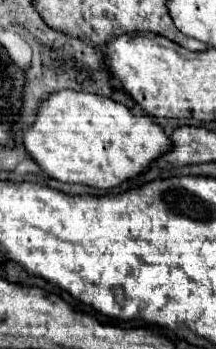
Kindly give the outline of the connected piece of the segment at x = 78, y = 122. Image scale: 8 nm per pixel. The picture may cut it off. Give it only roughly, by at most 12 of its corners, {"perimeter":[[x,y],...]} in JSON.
{"perimeter":[[59,91],[23,141],[49,177],[95,189],[171,147],[151,117]]}

